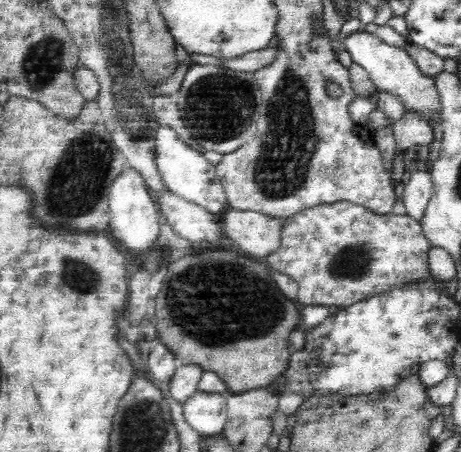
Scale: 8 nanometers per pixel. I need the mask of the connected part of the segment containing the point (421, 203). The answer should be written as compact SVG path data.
M418 157L415 158L412 168L414 170L410 173L410 180L404 184L403 202L406 214L421 224L432 195L431 172L427 172L425 162Z

